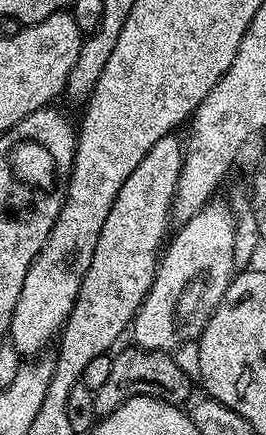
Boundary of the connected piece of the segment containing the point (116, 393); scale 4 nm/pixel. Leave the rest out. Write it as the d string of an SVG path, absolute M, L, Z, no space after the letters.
M133 350L122 351L113 356L114 364L112 373L108 373L108 381L104 381L104 385L100 385L100 389L94 392L99 417L112 414L124 401L141 395L152 395L175 405L185 404L185 399L189 397L192 379L181 371L173 354L165 351Z

